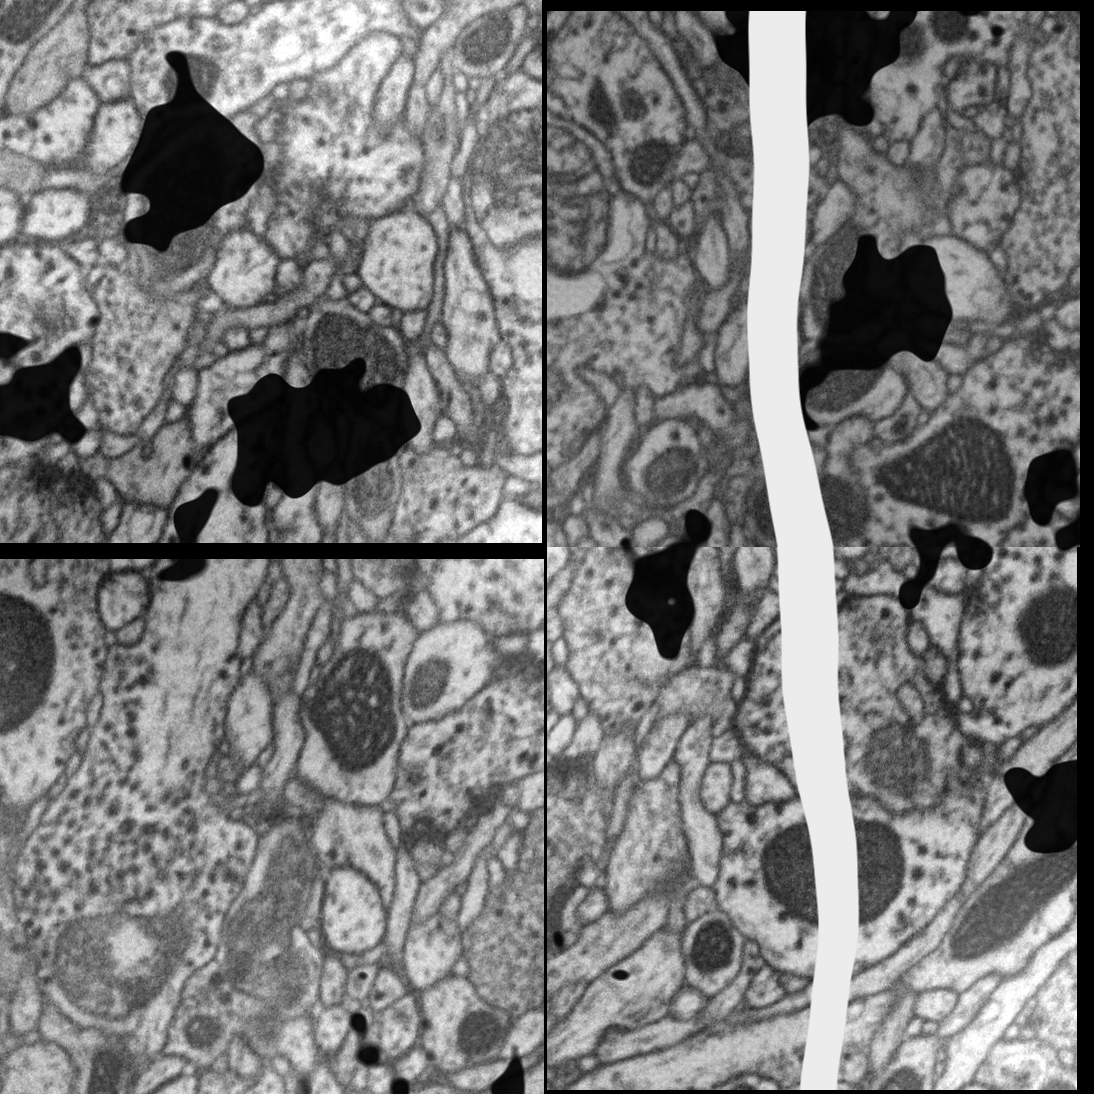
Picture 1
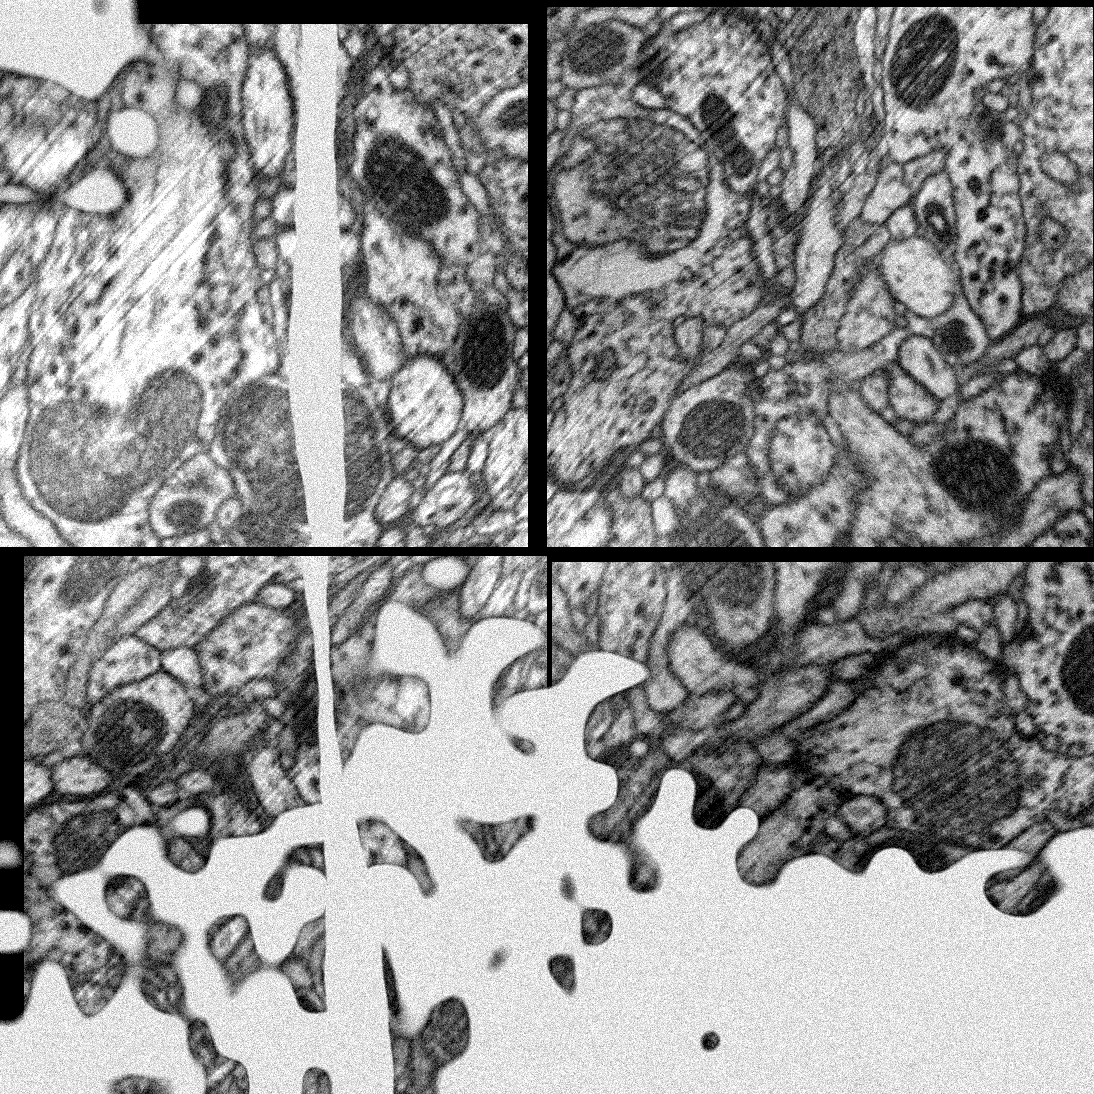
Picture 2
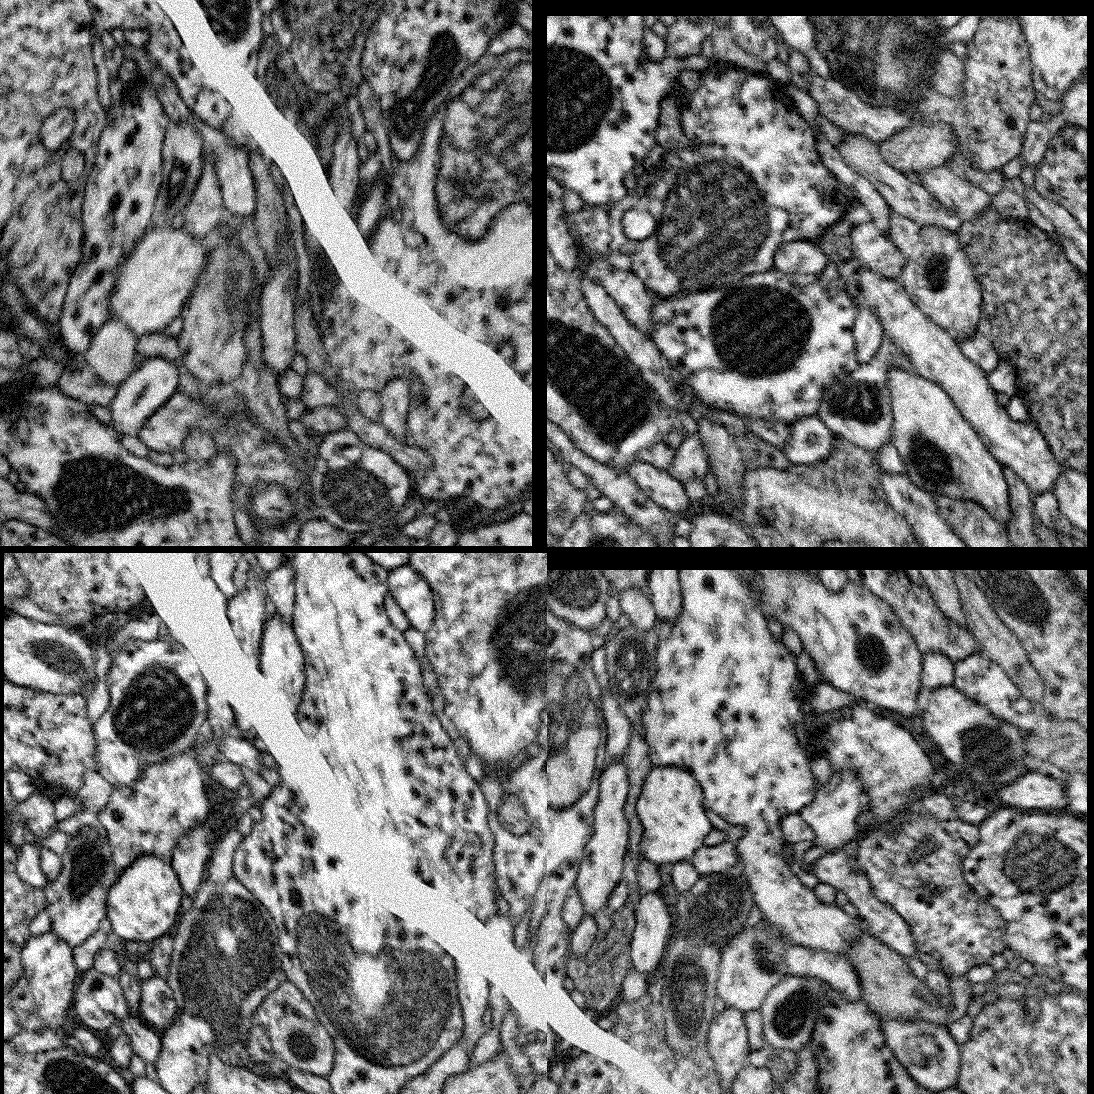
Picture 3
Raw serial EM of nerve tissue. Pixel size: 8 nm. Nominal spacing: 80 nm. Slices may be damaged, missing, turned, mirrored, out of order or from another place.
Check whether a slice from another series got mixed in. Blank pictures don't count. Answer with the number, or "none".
none

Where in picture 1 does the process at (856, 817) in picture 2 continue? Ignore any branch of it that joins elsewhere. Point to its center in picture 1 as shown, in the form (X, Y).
(765, 784)

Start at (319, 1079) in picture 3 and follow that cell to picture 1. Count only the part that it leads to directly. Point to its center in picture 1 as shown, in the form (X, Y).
(165, 1068)

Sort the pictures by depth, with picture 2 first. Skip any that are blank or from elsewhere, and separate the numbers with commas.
2, 3, 1

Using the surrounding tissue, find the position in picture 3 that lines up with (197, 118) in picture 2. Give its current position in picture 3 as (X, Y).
(345, 673)

